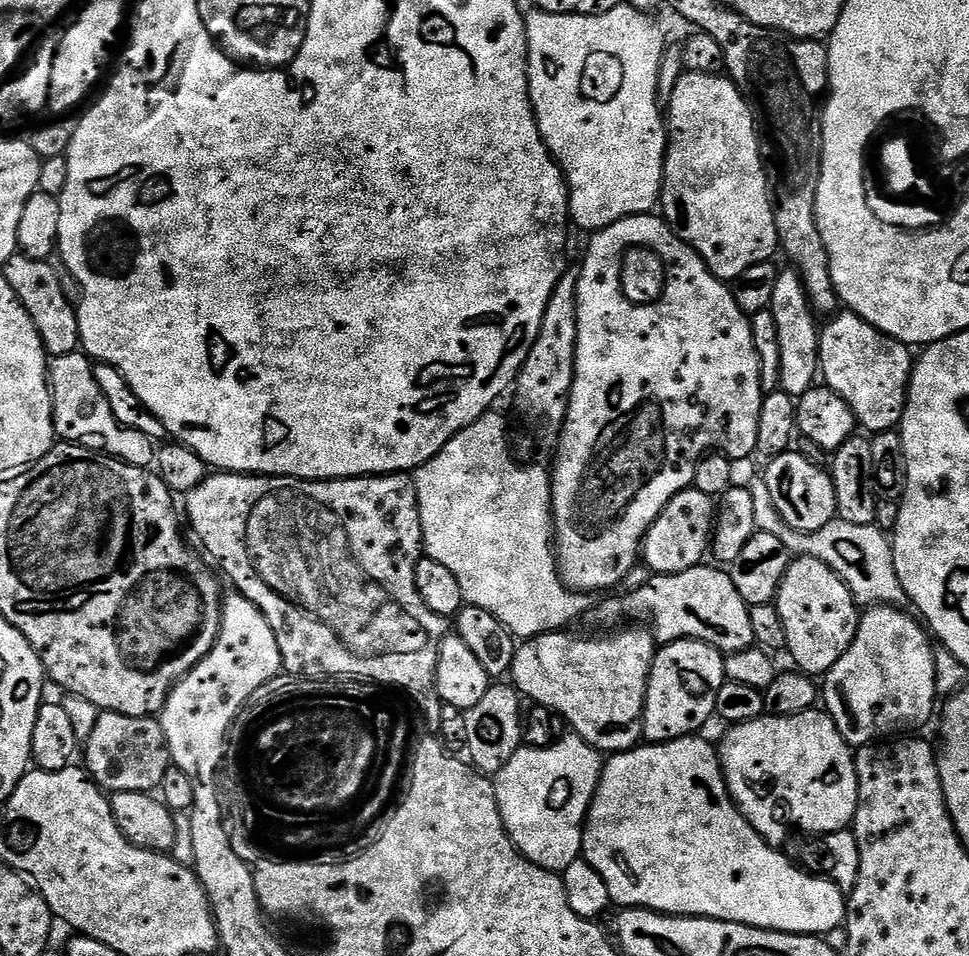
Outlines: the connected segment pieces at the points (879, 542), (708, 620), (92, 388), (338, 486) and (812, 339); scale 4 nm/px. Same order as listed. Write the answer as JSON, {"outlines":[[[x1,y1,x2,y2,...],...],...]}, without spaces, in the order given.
{"outlines":[[[757,474,752,481,747,481,746,487,754,498,754,522,757,529,766,534,774,534,774,538,782,541,788,551,796,556,809,556,826,562,826,566,830,566,830,570,837,572,842,582,846,582,857,605,900,606,905,603,902,582,898,582,898,574,894,570,889,537,879,528,870,524,854,526,837,518,817,532,799,532,778,514,774,498,770,498,770,486,766,486,763,475]],[[708,567,669,576,653,575,642,587,625,591,625,596,612,596,597,608,595,605,586,620,596,630,620,630,629,622,647,622,661,645,675,640,701,640,725,654,753,647,756,639,750,626,750,605,738,594,738,586,734,586,731,575,723,567]],[[80,350,55,357,51,361,48,378,52,390,52,417,56,423,57,437,69,444,79,444,89,450,121,460,122,463,135,468,151,469,154,464,154,447,152,448,151,438,136,428,123,428,116,421,116,416,112,413,112,404,104,397,104,392,100,389,95,374,92,373,92,367,94,367,93,361]],[[393,472,387,476,349,476,346,480,306,480,306,492,326,502,326,508,340,520,344,540,350,544,358,542,362,564,384,586,390,586,390,592,400,602,406,602,414,618,434,636,449,635,445,617,428,609,416,585,416,567,424,552,424,531,415,479,403,472]],[[787,270,788,272,781,271,776,277,776,282,774,284,774,298,772,299,772,307,770,311,774,314,774,322,778,325,778,340,781,347,782,353,782,370,780,371,780,391,795,396,797,398,806,395,810,389,817,383,818,377,820,376,820,333,822,331,821,325,818,323,816,325,816,320,818,321,817,313,812,311,812,303,806,292,806,286,804,285,803,278,800,277,799,272,795,270]]]}

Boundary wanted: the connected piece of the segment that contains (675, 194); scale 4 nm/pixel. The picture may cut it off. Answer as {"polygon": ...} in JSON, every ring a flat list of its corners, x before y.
{"polygon":[[684,72,678,78,674,86,674,94,666,106,666,127,668,129,668,155,664,157,664,187,658,201,659,207,664,207,662,211,663,219,671,226,672,233,681,240,689,244,694,251,704,259,706,266,711,272,725,282,739,281,740,277,746,274,752,266,769,263,773,259,772,255,778,252,780,239,776,233,776,223,774,222,773,193,770,191,768,182,768,169,764,166,764,160,760,157,760,137,758,135,758,121,752,111,752,105,748,103,746,97,740,93,740,88,727,75,698,74,697,72]]}

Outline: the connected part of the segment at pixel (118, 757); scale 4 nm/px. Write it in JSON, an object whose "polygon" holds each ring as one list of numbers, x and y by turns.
{"polygon":[[117,712,99,713,94,730,91,731,88,740,83,741,82,760,83,756,88,775,108,794,114,792,155,793,159,789,162,778,166,778,166,770,172,764,166,734,162,730,159,719,150,716,127,716]]}

